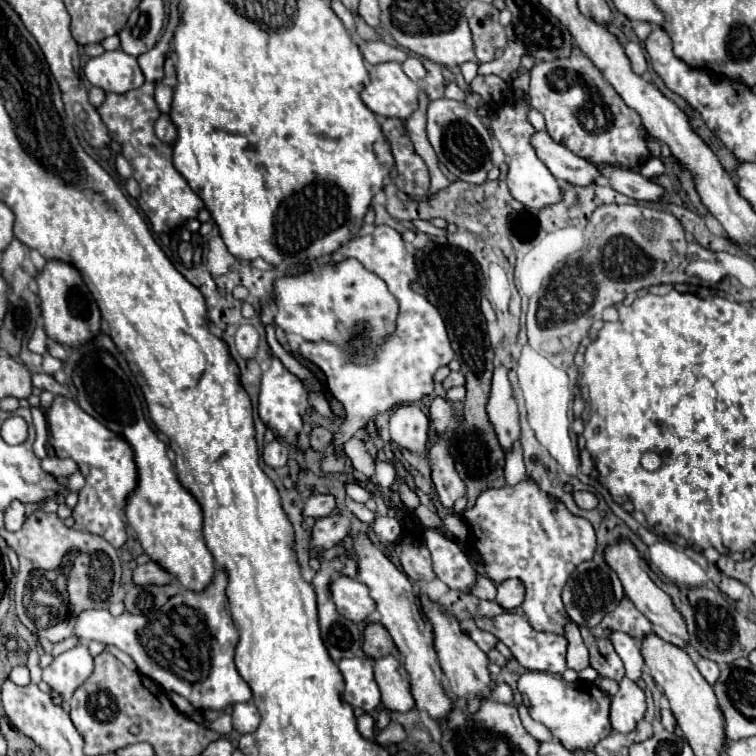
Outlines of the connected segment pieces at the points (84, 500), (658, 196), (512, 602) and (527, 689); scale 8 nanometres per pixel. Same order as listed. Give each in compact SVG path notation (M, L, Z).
M56 397L46 416L51 433L50 441L56 451L56 457L74 459L78 463L80 473L86 479L86 485L78 493L78 503L72 509L74 529L100 535L116 549L120 549L128 539L122 511L130 493L138 485L138 471L130 443L124 441L122 435L110 431L100 421L90 417L86 411L80 409L80 405L74 399L68 397Z
M614 165L598 167L598 169L610 181L612 189L616 189L618 193L624 193L632 199L656 203L656 201L662 201L664 195L666 195L664 187L660 187L658 183L642 177L638 171L628 171L628 169L614 167Z
M506 579L504 583L498 585L498 595L496 603L504 609L516 609L524 601L524 585L520 579Z
M526 671L518 679L518 691L532 719L546 725L566 749L592 749L600 739L608 737L612 731L612 725L608 721L610 697L602 693L602 689L594 683L580 679L576 683L566 683L562 677L558 679L550 673Z

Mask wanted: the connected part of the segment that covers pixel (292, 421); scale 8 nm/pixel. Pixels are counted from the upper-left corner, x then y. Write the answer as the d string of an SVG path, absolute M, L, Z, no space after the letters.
M278 357L272 359L270 369L262 375L262 383L260 383L260 401L258 401L258 415L262 419L262 423L268 429L274 429L276 435L288 443L298 447L298 433L302 429L302 415L308 409L308 391L304 395L304 385L302 381L292 375Z

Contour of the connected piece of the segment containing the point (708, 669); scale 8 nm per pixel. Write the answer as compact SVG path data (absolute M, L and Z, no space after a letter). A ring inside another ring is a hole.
M696 659L696 667L698 667L698 671L704 675L704 679L706 679L710 685L714 685L714 683L718 681L720 669L718 669L716 663L712 663L712 661L708 661L708 659Z

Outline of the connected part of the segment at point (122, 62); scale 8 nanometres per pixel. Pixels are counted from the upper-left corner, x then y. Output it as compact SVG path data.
M106 51L100 57L94 57L84 67L86 79L104 89L106 93L126 93L138 89L144 83L144 75L138 67L136 57L124 51Z

